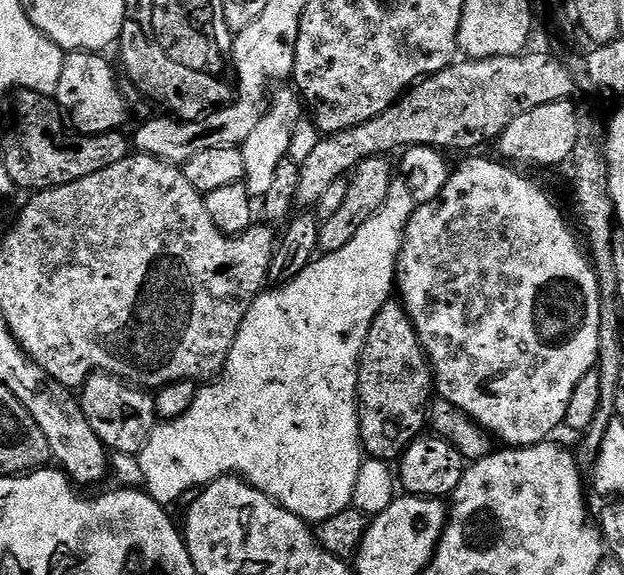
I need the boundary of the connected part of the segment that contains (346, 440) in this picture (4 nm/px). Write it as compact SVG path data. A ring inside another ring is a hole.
M403 179L393 180L386 203L342 247L342 251L325 253L315 263L305 267L301 274L283 287L272 287L268 293L261 292L260 296L253 301L248 308L246 319L234 339L234 347L230 347L228 358L224 364L224 372L219 377L201 384L196 390L194 403L190 403L190 411L186 415L178 415L173 421L160 421L156 429L150 435L150 439L142 447L138 455L142 473L145 476L143 488L158 502L165 507L175 506L181 495L191 489L199 490L206 487L211 481L217 481L219 477L235 475L248 484L262 491L266 496L277 501L286 511L290 511L296 517L309 523L319 523L338 515L342 510L352 505L354 495L354 483L358 483L358 471L362 464L362 446L360 444L360 410L356 399L356 384L358 383L358 371L360 370L360 356L362 347L366 343L366 335L370 331L370 323L374 323L374 315L382 311L382 307L393 296L396 283L396 264L400 248L404 242L406 223L410 215L415 211L417 201L412 197L410 187Z

